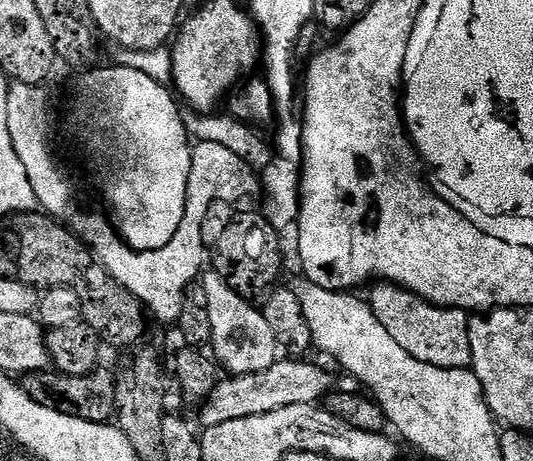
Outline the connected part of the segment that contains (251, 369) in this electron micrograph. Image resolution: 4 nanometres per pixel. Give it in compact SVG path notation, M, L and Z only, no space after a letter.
M207 272L200 283L204 287L204 295L208 295L208 316L212 319L210 345L217 364L230 375L255 373L272 367L279 360L280 350L276 335L272 327L268 327L268 319L264 319L261 308L254 306L253 309L250 306L253 304L232 291L232 287L228 287L226 280L218 273Z

